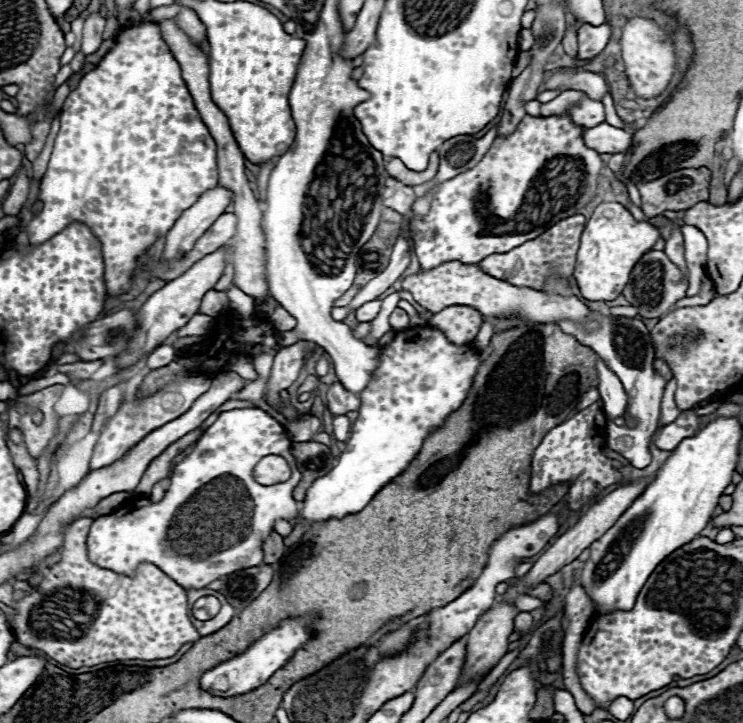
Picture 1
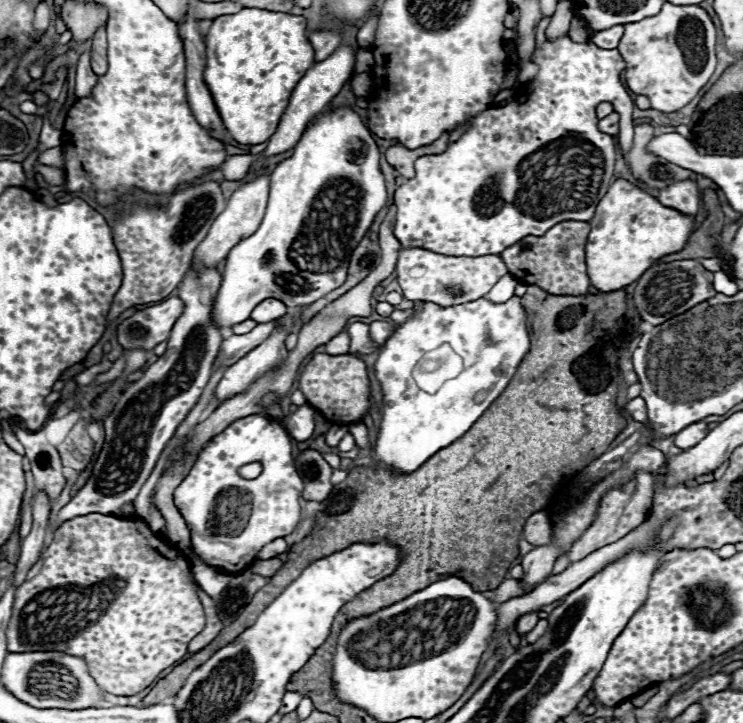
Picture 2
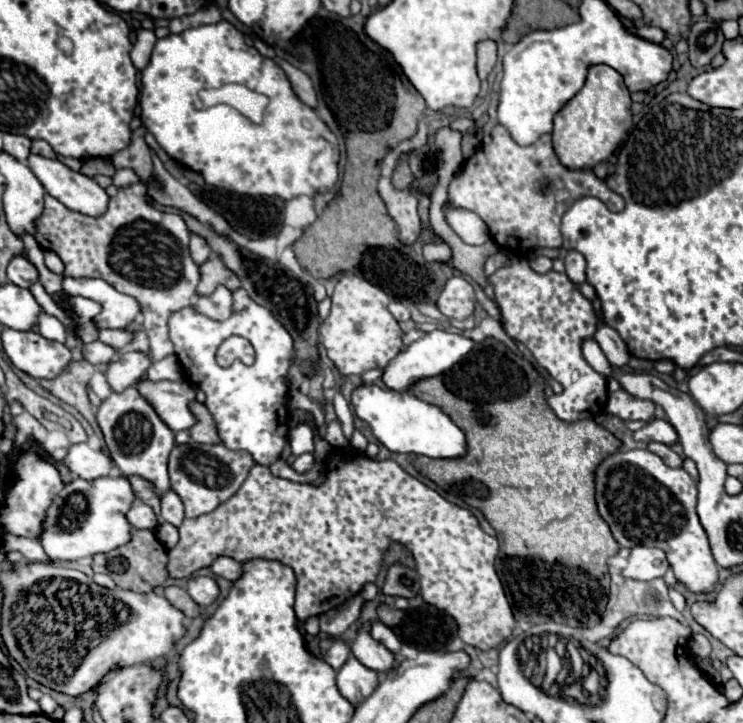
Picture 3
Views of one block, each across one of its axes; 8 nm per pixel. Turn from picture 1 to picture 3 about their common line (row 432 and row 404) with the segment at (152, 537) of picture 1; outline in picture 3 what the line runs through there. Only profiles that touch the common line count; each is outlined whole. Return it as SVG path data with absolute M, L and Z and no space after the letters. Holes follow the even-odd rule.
M238 288L232 292L232 314L230 318L216 322L210 320L192 308L184 308L168 320L168 334L174 344L174 352L178 356L178 362L182 366L184 376L198 386L206 394L204 406L212 414L216 422L216 432L220 436L220 442L230 448L230 450L242 450L252 456L256 464L270 466L276 460L280 460L282 448L288 442L288 408L286 408L286 396L288 396L288 384L286 384L286 374L292 360L292 336L286 332L286 328L268 312L264 306L256 304L252 298L248 298L244 288ZM214 334L238 334L246 338L254 350L256 350L256 362L252 366L228 366L222 368L214 362Z

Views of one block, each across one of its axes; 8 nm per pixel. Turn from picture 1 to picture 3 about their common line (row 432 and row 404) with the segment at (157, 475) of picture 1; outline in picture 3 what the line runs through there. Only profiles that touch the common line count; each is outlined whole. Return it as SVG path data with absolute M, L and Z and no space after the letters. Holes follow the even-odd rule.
M194 400L194 402L190 402L188 408L192 410L192 414L194 414L194 418L196 418L194 426L188 430L190 438L194 438L194 442L198 442L198 444L218 444L220 438L218 438L218 434L216 434L214 420L212 420L212 416L208 414L206 406Z

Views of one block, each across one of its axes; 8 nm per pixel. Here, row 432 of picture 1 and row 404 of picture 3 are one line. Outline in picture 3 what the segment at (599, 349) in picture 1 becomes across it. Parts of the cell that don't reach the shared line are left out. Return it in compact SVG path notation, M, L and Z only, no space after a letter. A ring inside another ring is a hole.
M616 390L610 394L606 410L622 420L642 420L648 422L654 416L654 404L650 400L636 398L626 390Z

